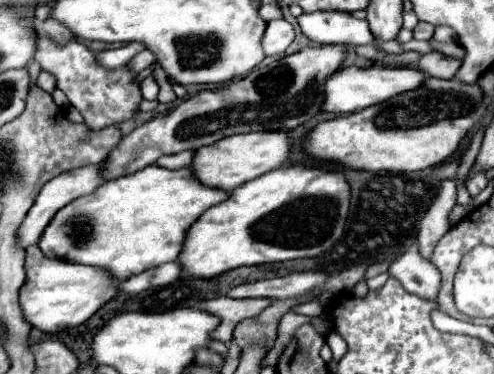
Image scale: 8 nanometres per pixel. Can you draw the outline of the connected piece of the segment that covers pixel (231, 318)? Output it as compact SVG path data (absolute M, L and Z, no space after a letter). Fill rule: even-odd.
M216 297L210 301L202 301L198 309L204 309L208 313L216 313L222 323L214 333L214 339L218 341L230 341L234 327L250 317L260 315L266 307L272 305L274 299L230 299L230 297Z

